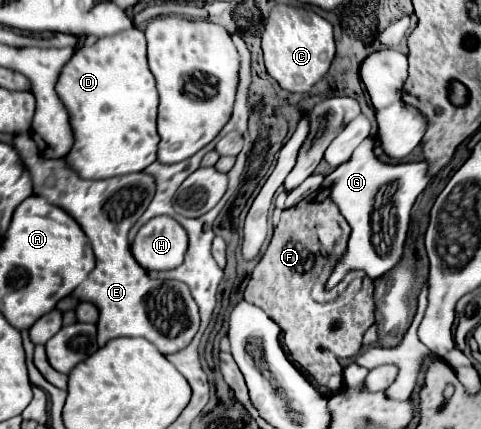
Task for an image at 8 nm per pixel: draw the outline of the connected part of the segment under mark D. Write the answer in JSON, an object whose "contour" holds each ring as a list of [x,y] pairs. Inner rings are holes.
{"contour":[[[131,27],[121,33],[101,37],[89,47],[77,47],[73,57],[61,69],[55,89],[69,113],[69,123],[73,127],[73,145],[65,155],[69,163],[67,167],[79,173],[83,179],[107,179],[125,173],[139,173],[157,159],[159,135],[155,125],[159,97],[155,77],[147,65],[147,47],[143,31]]]}

